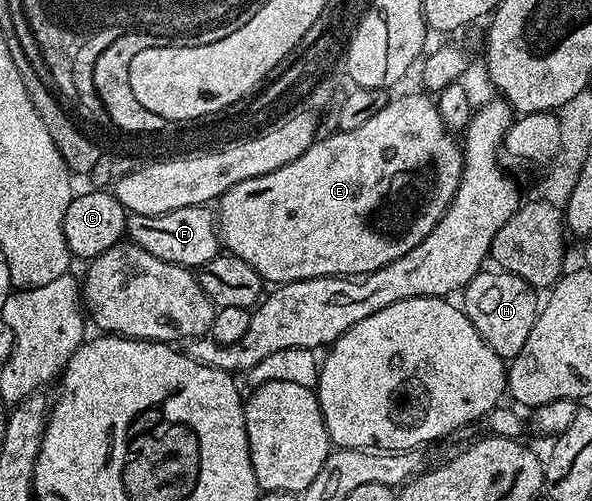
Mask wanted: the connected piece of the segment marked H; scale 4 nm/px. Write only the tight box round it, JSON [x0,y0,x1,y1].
[461,272,541,360]

